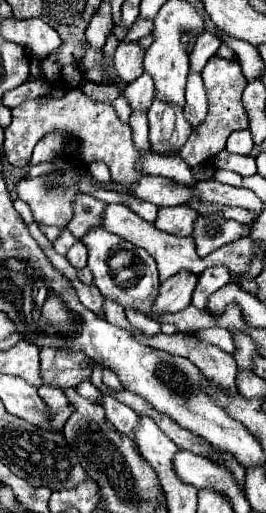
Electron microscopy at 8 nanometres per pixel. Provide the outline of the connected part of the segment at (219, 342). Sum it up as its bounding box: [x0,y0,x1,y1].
[194,328,234,354]

